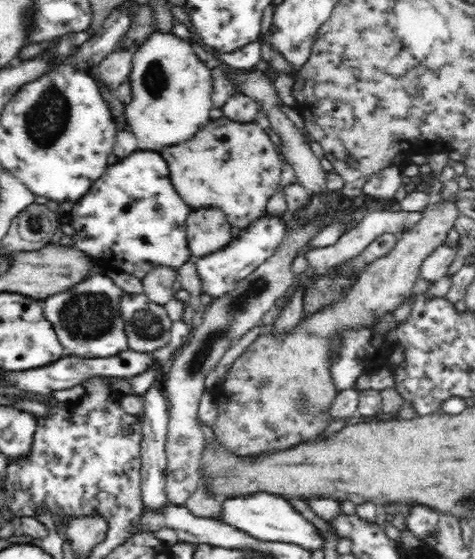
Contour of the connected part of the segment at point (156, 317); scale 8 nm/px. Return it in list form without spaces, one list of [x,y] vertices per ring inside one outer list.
[[[124,293],[120,309],[130,349],[151,353],[169,343],[173,323],[163,305],[153,303],[145,294]]]

